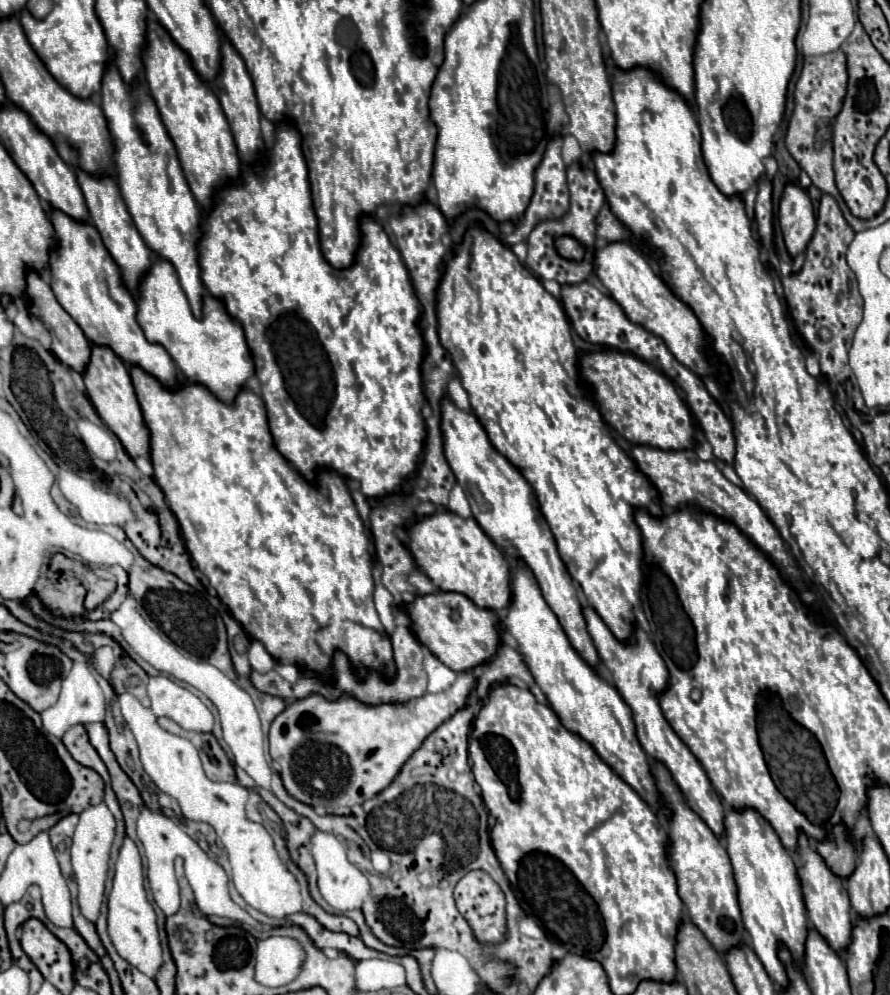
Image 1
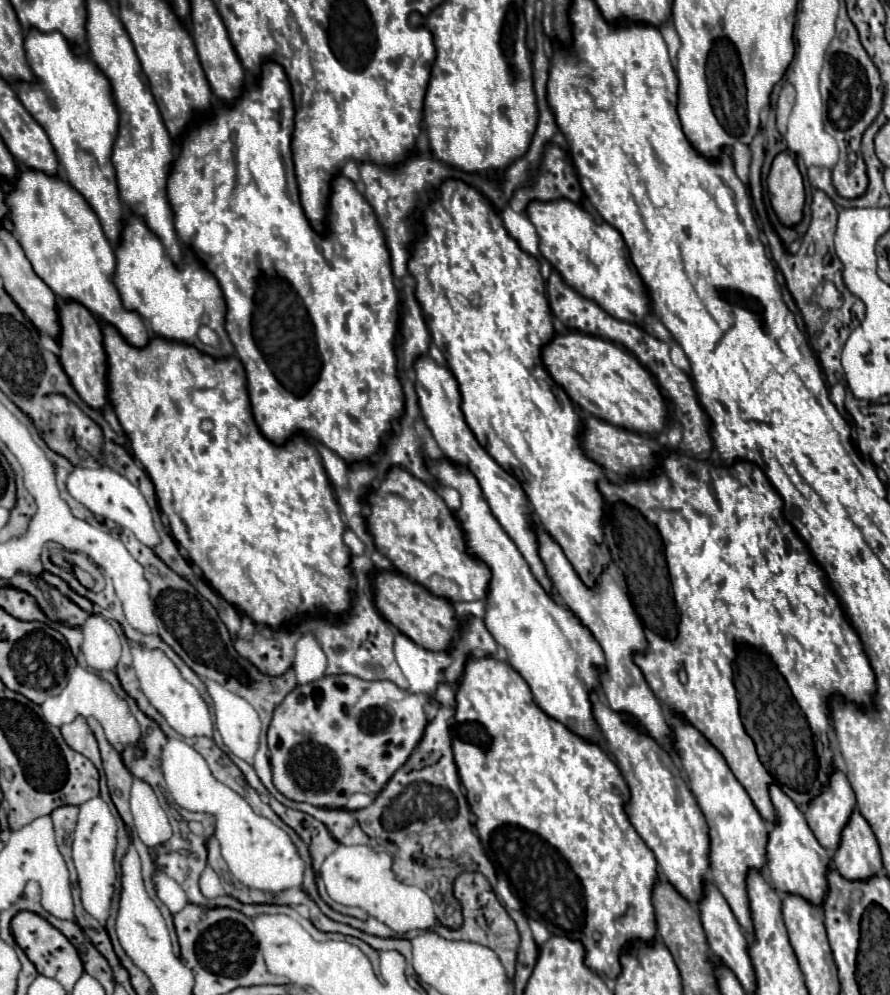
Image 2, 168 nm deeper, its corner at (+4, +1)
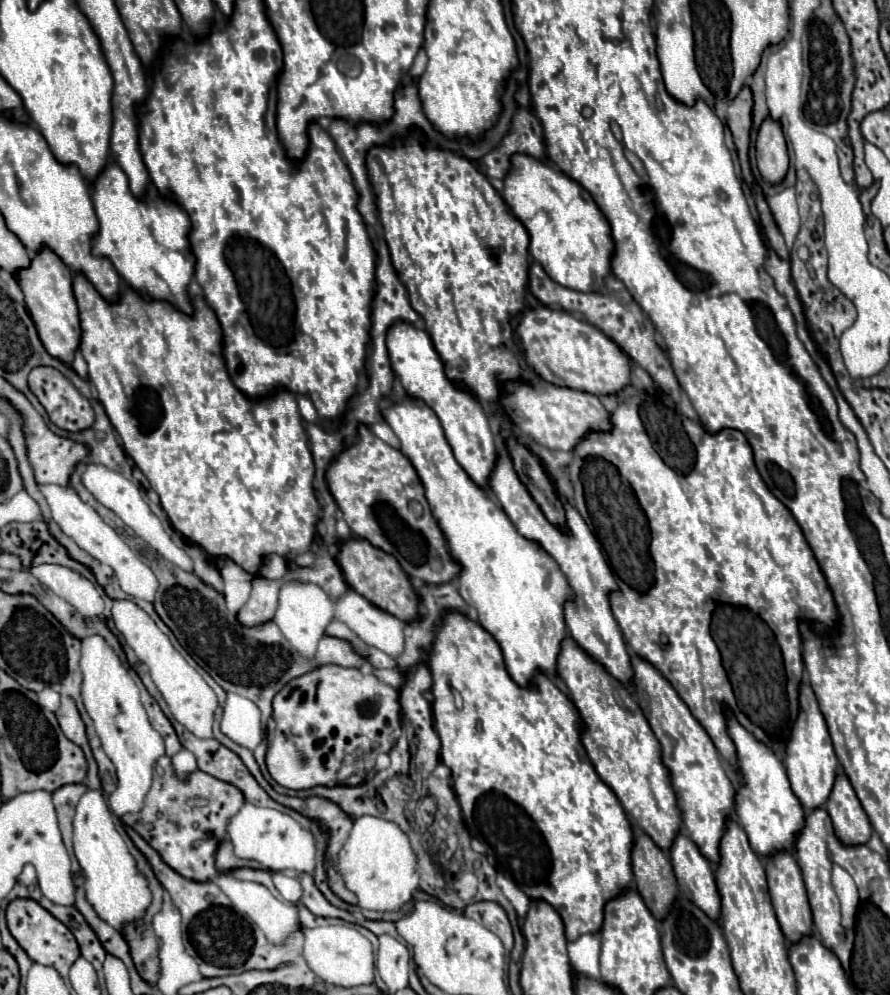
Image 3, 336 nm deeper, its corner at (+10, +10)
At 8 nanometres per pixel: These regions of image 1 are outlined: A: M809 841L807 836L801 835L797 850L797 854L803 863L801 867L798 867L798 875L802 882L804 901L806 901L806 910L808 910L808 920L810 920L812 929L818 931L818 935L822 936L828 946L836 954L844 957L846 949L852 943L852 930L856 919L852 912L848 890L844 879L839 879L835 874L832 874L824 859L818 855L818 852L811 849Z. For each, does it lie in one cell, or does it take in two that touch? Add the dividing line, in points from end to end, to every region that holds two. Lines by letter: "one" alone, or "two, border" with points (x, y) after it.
A: one

